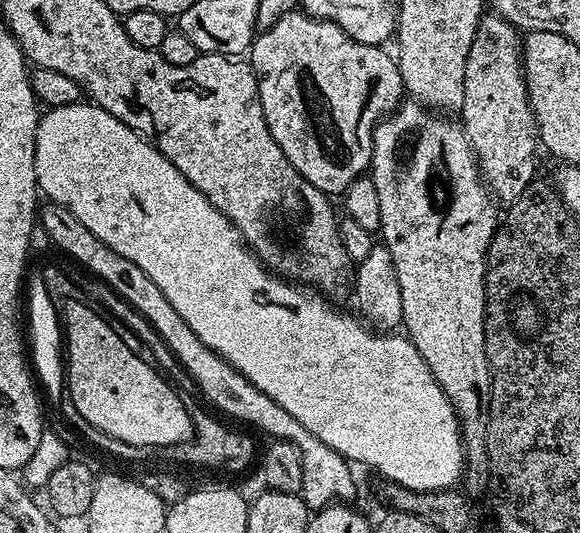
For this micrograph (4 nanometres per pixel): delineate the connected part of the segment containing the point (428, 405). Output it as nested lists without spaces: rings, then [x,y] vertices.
[[[94,103],[66,105],[56,109],[48,108],[39,119],[33,163],[38,192],[42,196],[44,193],[48,202],[64,205],[77,220],[85,223],[85,227],[89,227],[89,231],[93,231],[93,235],[97,235],[97,239],[101,239],[101,243],[113,247],[117,255],[125,255],[125,259],[137,263],[137,267],[141,267],[141,271],[145,271],[145,275],[149,275],[149,279],[153,279],[153,283],[161,287],[165,299],[169,299],[169,303],[177,307],[177,315],[185,319],[193,335],[197,335],[197,339],[201,339],[205,347],[209,347],[215,353],[220,353],[236,371],[249,379],[249,383],[253,383],[253,387],[257,387],[257,391],[269,395],[273,403],[285,407],[285,411],[289,411],[289,415],[293,415],[293,419],[297,419],[301,427],[317,435],[321,443],[329,443],[329,447],[333,447],[333,451],[346,457],[348,462],[356,466],[357,464],[368,465],[369,468],[376,469],[381,476],[387,477],[383,479],[406,489],[416,489],[424,493],[437,489],[449,489],[460,484],[465,473],[465,466],[463,464],[463,439],[459,435],[459,420],[445,391],[441,391],[437,379],[429,371],[425,359],[421,359],[412,341],[403,335],[393,337],[397,335],[388,335],[383,331],[376,332],[374,328],[364,324],[358,316],[355,318],[342,313],[339,307],[332,304],[322,293],[312,291],[302,284],[292,283],[270,272],[267,266],[247,248],[235,224],[225,215],[221,215],[221,211],[217,211],[209,203],[209,199],[201,195],[201,191],[197,191],[197,187],[193,187],[193,183],[189,183],[189,179],[185,179],[185,175],[181,175],[181,171],[177,171],[177,167],[173,167],[173,163],[169,163],[169,159],[165,159],[165,155],[161,155],[161,151],[157,151],[150,141],[134,133],[129,126],[121,123],[113,115],[109,115],[109,111],[105,111],[100,105]]]

